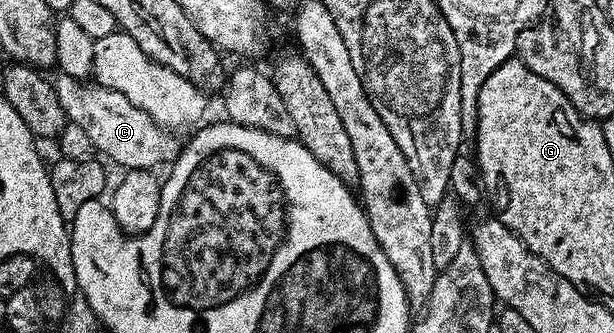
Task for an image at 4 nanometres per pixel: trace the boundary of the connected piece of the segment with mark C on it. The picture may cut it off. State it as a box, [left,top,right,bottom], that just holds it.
[53,74,181,170]

